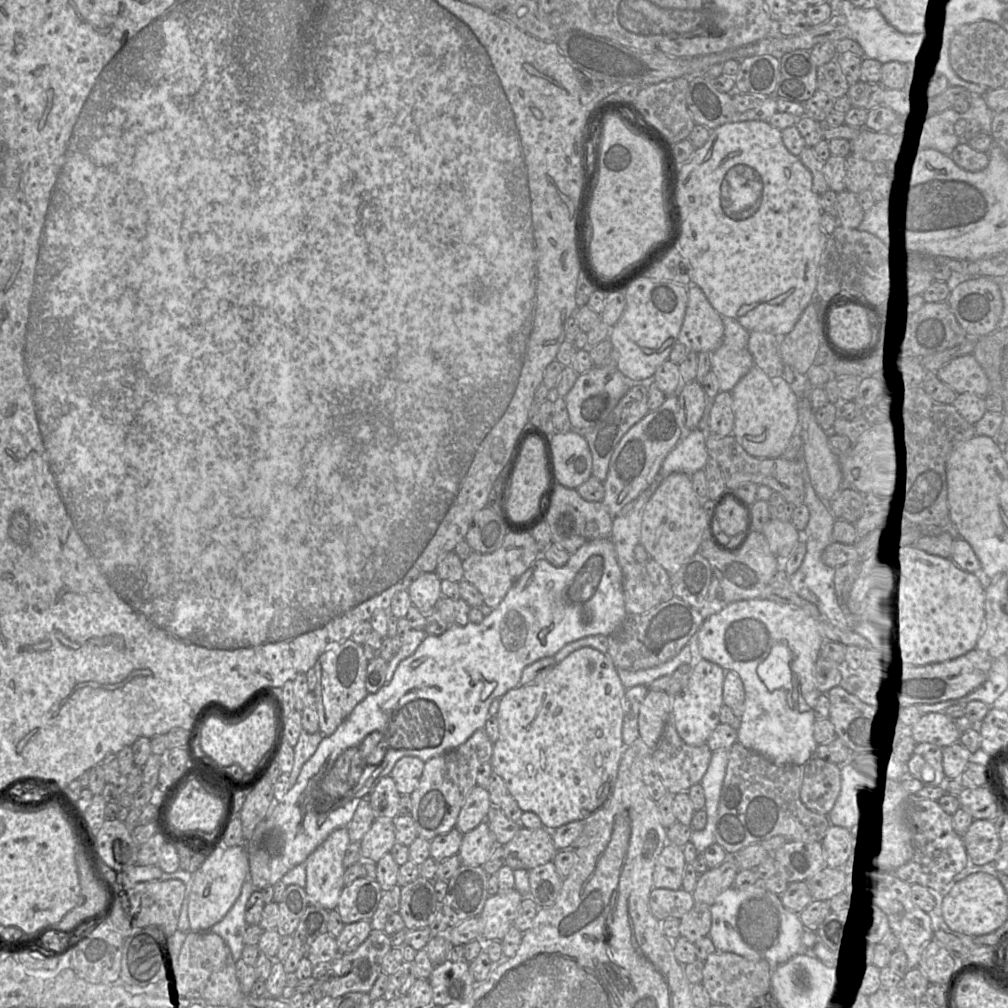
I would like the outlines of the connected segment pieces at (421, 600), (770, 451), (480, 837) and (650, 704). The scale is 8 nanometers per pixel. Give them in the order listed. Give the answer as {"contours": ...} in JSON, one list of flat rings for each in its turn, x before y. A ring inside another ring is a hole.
{"contours":[[[434,572,421,574,412,581,407,592,413,606,421,613,429,614,442,597,441,579]],[[753,365,731,390,734,427,732,435,751,456,778,458,786,451,798,425,798,397,790,384,780,377,769,377]],[[486,822,463,834,458,856,462,864,483,866,499,844]],[[650,690,645,696,638,716,640,738,650,747,660,741,670,718,673,695,660,690]]]}

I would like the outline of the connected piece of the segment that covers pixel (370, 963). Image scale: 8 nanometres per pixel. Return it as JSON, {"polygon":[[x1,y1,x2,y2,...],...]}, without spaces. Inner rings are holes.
{"polygon":[[429,928,405,931,404,934,397,934,390,937,383,931,372,930,365,942,355,951,342,954,339,958,327,963,319,963,313,969,312,977,301,979,296,988,299,993,314,993,318,1000,325,996,339,998,347,993,369,994,376,980,382,973,382,962,392,946,408,944,416,951,422,950,431,938]]}

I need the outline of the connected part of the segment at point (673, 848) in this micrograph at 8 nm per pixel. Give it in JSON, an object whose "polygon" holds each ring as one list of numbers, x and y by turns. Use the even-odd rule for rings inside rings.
{"polygon":[[668,843,659,855,655,865,654,887,670,890,682,889,686,864,681,847]]}

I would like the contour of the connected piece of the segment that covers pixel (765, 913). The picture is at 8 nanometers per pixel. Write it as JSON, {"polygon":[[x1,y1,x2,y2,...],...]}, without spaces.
{"polygon":[[759,885,727,889,710,906,710,912,712,919,708,937,716,952,733,953,750,961,765,961,775,965,784,958,792,957,803,950,811,950,816,945,815,934,810,930,799,931,795,916,782,907,776,895,767,893]]}

